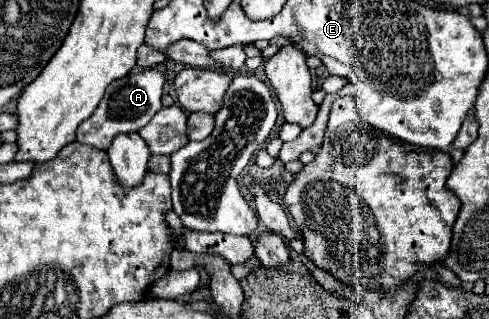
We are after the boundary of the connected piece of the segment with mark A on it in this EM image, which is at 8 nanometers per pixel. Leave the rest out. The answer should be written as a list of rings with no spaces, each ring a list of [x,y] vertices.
[[[146,68],[146,70],[140,70],[136,74],[128,74],[116,82],[112,82],[106,88],[106,94],[100,100],[94,114],[78,126],[76,140],[80,144],[90,144],[94,148],[108,150],[108,146],[116,134],[138,132],[162,108],[162,102],[160,102],[162,86],[164,86],[164,74],[154,68]]]

